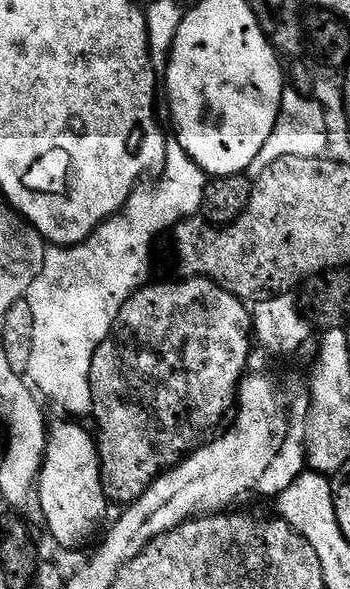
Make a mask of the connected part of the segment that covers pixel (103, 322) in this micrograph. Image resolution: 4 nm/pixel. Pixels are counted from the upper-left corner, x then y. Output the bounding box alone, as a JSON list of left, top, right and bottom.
[24,142,207,417]

